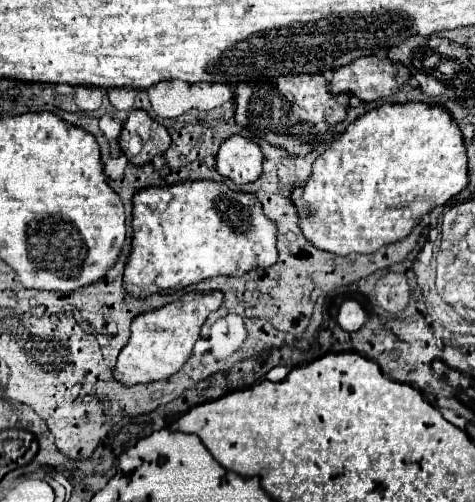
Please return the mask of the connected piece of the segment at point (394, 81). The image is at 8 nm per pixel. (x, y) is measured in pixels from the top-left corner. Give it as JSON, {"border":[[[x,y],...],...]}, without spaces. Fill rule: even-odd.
{"border":[[[363,56],[347,66],[335,70],[329,90],[333,94],[353,92],[363,102],[387,98],[403,88],[411,78],[411,72],[389,58]]]}

